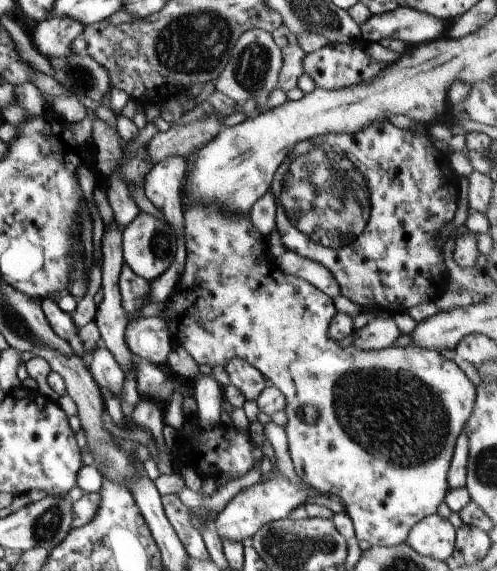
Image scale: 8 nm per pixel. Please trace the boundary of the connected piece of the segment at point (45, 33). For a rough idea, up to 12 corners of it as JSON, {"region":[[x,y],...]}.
{"region":[[44,18],[29,36],[45,59],[64,59],[83,24]]}

